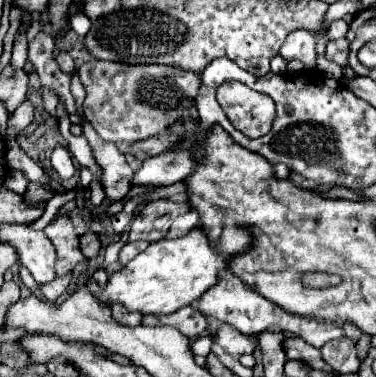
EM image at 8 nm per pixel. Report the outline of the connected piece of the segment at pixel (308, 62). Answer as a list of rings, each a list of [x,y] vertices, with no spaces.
[[[299,28],[299,30],[291,32],[291,36],[287,36],[279,54],[285,60],[297,58],[305,64],[307,70],[311,70],[315,66],[315,44],[317,44],[319,36],[323,36],[323,32],[319,34],[319,32],[307,32],[305,28]]]

